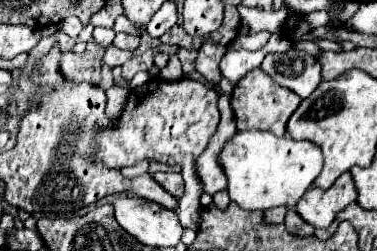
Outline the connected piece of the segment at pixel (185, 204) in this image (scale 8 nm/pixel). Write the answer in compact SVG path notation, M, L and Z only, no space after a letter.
M151 79L143 87L133 89L129 101L119 117L119 123L101 135L95 143L99 147L95 159L111 169L133 165L141 159L155 159L165 165L179 165L185 179L184 195L178 200L175 212L184 228L197 231L201 222L201 181L195 173L195 159L205 151L211 135L219 125L217 91L195 79L163 81Z

